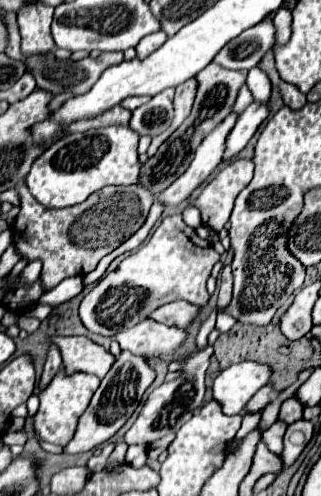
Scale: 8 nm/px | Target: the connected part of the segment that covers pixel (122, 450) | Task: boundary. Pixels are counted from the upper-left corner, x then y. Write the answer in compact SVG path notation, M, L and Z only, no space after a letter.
M117 444L107 460L106 468L112 469L121 463L124 463L127 449L128 446L126 444Z

